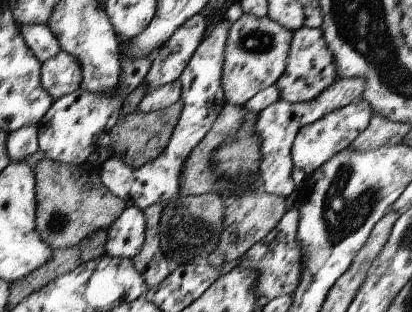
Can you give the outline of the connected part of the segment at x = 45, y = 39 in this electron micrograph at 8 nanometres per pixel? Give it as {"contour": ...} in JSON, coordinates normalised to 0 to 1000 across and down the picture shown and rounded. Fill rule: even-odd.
{"contour":[[[39,74],[39,80],[49,93],[58,138],[78,163],[83,183],[97,192],[97,202],[131,183],[148,160],[143,131],[112,77],[49,80]]]}

